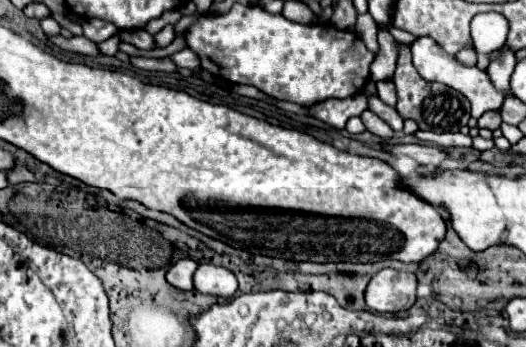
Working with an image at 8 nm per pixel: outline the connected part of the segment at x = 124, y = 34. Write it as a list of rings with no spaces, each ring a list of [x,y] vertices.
[[[141,29],[141,31],[119,31],[117,37],[119,37],[119,41],[131,43],[137,49],[153,49],[155,47],[153,35],[149,35],[145,29]]]

